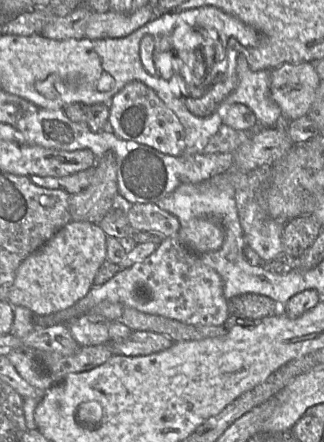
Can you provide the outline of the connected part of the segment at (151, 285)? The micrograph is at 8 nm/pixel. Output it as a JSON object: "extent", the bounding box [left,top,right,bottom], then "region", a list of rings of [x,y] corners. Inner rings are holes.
{"extent":[38,236,230,327],"region":[[[170,236],[142,262],[121,269],[102,285],[93,285],[88,294],[73,306],[41,317],[38,326],[69,323],[89,313],[98,304],[110,302],[189,325],[216,327],[223,325],[230,315],[229,300],[224,296],[223,279],[219,273],[205,264],[200,255],[182,245],[176,236]]]}

